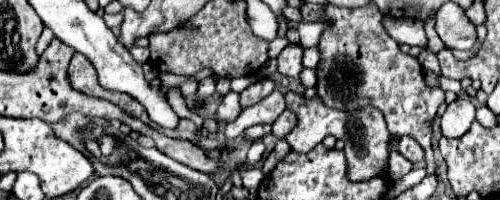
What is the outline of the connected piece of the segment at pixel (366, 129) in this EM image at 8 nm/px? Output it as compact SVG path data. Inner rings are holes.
M286 92L286 108L292 110L298 116L298 124L292 128L284 140L290 144L294 152L310 152L318 142L322 142L324 136L332 134L340 140L344 140L344 152L348 160L348 176L350 180L368 180L370 176L380 176L388 168L388 138L390 132L386 128L384 116L374 106L364 106L356 112L336 110L328 108L318 96L306 98L298 92Z

